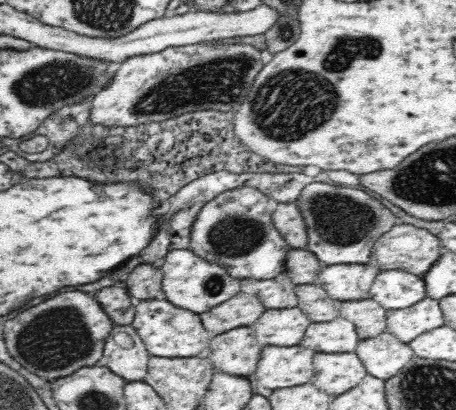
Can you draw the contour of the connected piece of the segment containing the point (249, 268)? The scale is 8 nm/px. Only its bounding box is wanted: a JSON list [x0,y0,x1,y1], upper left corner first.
[191,187,290,280]

